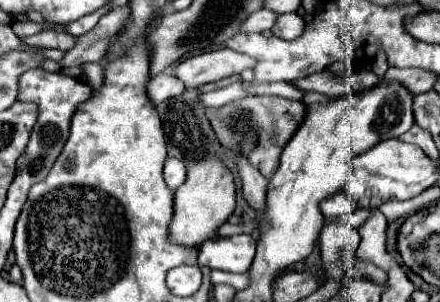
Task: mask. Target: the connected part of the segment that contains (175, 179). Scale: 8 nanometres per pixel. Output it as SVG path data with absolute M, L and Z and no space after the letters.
M168 159L164 165L164 181L170 191L176 191L186 181L186 167L178 159Z

